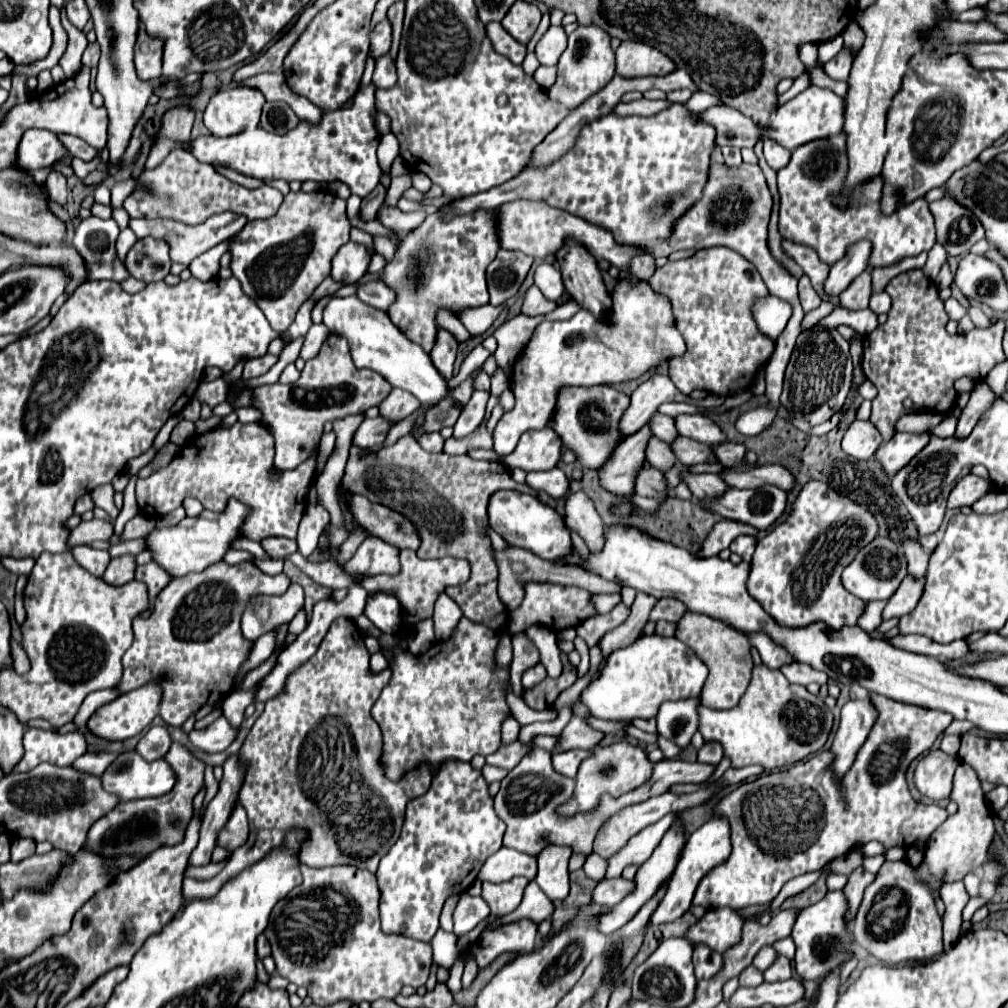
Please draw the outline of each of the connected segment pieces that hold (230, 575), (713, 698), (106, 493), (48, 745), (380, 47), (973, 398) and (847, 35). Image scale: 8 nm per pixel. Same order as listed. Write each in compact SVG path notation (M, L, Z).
M250 561L238 563L238 565L226 565L226 563L216 563L214 567L210 565L202 573L190 573L190 577L178 577L172 579L156 597L152 615L148 619L136 617L134 619L134 643L124 655L124 677L118 685L120 693L128 693L136 687L142 687L144 683L164 675L164 699L160 703L160 717L174 727L180 727L194 711L202 709L206 703L220 701L232 693L234 677L246 661L252 643L242 637L240 631L240 617L244 613L244 605L252 595L282 595L286 593L290 585L290 579L280 573L280 575L266 575L258 567L254 567Z
M686 613L678 623L676 637L680 641L686 641L686 645L690 645L690 649L694 649L694 653L698 653L698 657L702 657L702 661L710 669L708 683L702 689L702 703L710 709L732 709L734 705L738 705L750 683L754 667L748 639L726 623L700 613Z
M110 483L100 485L100 487L96 487L90 495L92 495L94 505L96 505L96 507L102 507L102 509L110 515L110 519L116 521L118 509L116 509L116 505L114 505L114 489L112 489L112 485L110 485Z
M30 727L24 733L24 749L26 753L14 771L30 771L44 761L52 765L72 765L86 753L86 737L80 731L60 735Z
M388 19L380 21L372 33L372 55L380 57L382 53L388 53L392 43L392 25Z
M976 383L972 393L970 393L970 399L966 403L966 407L962 409L962 415L958 417L958 423L956 423L956 433L954 437L956 439L966 439L970 435L970 431L974 429L978 417L982 415L982 411L994 401L994 395L992 391L988 389L986 383Z
M852 21L846 29L844 29L844 33L842 33L842 37L844 37L844 45L850 45L852 49L854 49L854 53L862 47L862 41L864 41L864 33L862 33L862 29L860 29L860 25L856 23L856 21Z

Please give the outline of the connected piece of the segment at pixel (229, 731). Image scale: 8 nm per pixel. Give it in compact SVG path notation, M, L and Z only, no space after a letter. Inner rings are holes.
M220 715L218 719L214 719L208 727L200 729L200 731L190 731L190 743L208 751L208 753L218 753L224 751L238 735L238 727L232 727L230 721Z

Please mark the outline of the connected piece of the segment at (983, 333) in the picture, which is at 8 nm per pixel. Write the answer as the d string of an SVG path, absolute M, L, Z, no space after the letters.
M922 269L906 271L888 281L884 291L892 299L888 319L864 337L862 371L878 389L872 401L870 421L880 431L884 441L894 435L894 423L904 415L902 401L912 399L916 409L930 409L934 413L948 413L956 405L954 381L960 377L984 379L990 369L1004 361L1002 333L1004 321L996 321L986 329L974 327L966 335L948 335L948 315L938 295L938 287Z

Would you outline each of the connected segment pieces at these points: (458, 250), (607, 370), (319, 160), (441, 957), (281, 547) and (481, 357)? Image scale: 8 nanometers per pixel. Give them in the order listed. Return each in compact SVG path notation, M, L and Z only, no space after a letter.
M478 209L466 215L452 215L450 219L444 219L442 211L428 215L420 227L400 237L392 261L386 263L386 267L380 273L380 281L396 293L396 301L386 311L388 317L410 341L418 343L426 353L430 353L438 333L438 323L436 323L438 309L448 309L454 315L458 315L468 307L482 307L488 303L486 267L494 261L498 251L500 251L498 213L490 209Z
M622 279L614 285L610 297L612 297L612 307L606 313L604 321L596 319L590 311L582 309L570 321L542 321L536 327L534 337L530 339L530 343L526 345L526 349L514 363L512 385L510 385L516 397L514 409L502 415L502 419L498 421L492 433L492 441L494 441L492 449L496 455L500 457L510 455L516 449L522 433L530 429L546 427L548 419L554 413L554 397L560 387L566 387L566 385L590 387L590 385L614 385L614 383L632 381L658 369L664 361L670 361L670 357L678 357L686 351L682 335L674 327L676 323L674 323L670 299L664 297L662 293L656 293L650 281L636 281L634 285L630 279Z
M370 83L362 89L358 89L356 99L348 109L340 109L334 113L324 113L318 123L300 121L292 131L278 135L270 133L262 127L254 131L246 131L232 137L198 137L192 141L192 155L202 163L220 163L224 167L230 167L234 171L240 171L248 177L256 179L286 179L286 181L318 181L318 183L334 183L340 181L348 185L352 195L366 197L380 181L380 167L376 159L376 149L380 141L380 131L376 129L376 107L374 107L374 93L376 87Z
M438 931L434 941L430 941L430 943L434 949L434 963L438 967L446 967L450 971L458 957L458 937L452 933L446 933L446 931Z
M270 537L266 541L260 541L262 549L266 551L266 555L270 559L284 559L284 557L288 557L292 551L286 547L286 543L288 541L284 537Z
M478 345L468 357L466 357L466 361L462 363L462 367L460 367L460 373L452 379L452 381L449 381L449 387L451 389L456 388L456 385L460 385L474 369L478 369L486 359L490 357L490 351L486 351L482 345Z

